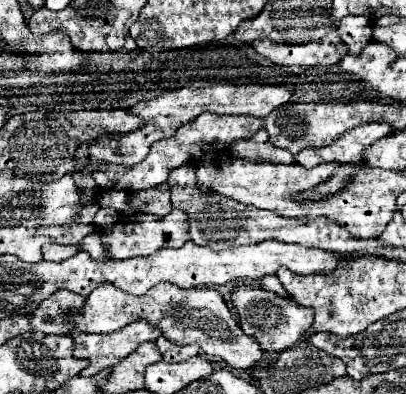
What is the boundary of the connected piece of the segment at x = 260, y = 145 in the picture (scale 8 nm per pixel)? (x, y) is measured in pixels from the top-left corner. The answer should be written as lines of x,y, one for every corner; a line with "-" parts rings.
260,129
258,133
254,133
254,137
248,137
246,141
234,141
234,145
230,145
230,155
248,155
252,161
278,161
278,163
292,163
294,155
290,151
278,149
274,145
268,143
266,137
266,129

